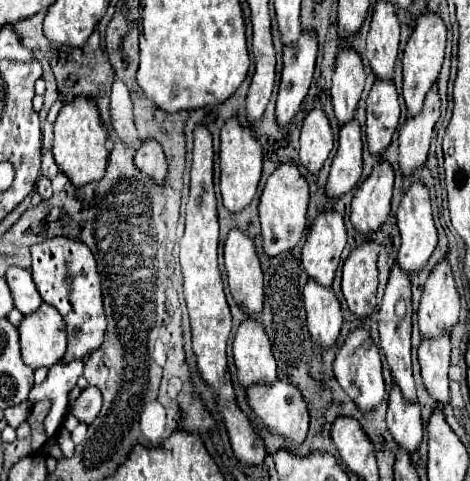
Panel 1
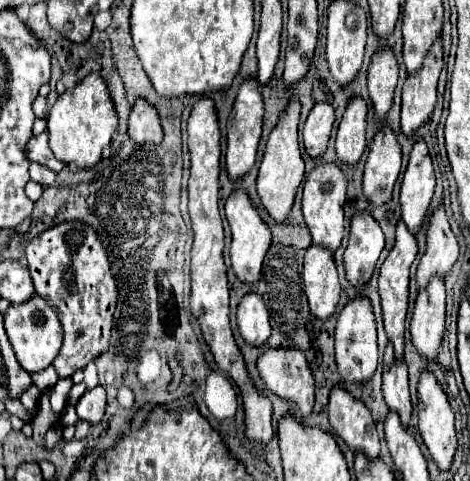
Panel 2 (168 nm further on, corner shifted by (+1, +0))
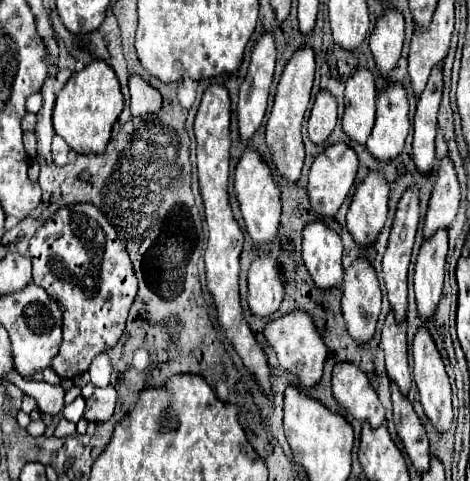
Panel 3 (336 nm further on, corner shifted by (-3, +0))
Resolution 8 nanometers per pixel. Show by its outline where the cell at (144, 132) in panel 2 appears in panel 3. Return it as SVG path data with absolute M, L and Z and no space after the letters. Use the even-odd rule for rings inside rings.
M132 74L128 80L128 88L130 88L130 110L134 116L144 116L160 110L162 96L144 78Z

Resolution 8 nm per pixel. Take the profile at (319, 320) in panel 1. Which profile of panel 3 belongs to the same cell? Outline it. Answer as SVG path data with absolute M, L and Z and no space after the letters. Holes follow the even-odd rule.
M312 220L304 226L302 258L320 288L330 290L342 284L342 240L322 220Z

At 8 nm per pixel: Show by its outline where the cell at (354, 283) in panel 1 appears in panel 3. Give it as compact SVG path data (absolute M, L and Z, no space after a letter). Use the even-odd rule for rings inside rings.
M370 172L358 184L348 208L348 232L360 248L376 242L378 232L386 222L390 186L382 172Z

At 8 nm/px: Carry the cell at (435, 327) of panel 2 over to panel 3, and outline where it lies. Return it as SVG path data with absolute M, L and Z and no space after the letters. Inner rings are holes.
M440 228L430 238L424 238L414 266L414 292L420 316L426 320L436 312L442 298L444 266L448 252L448 232Z

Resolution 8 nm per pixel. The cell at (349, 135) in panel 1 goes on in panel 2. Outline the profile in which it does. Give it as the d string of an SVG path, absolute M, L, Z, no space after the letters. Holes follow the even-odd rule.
M352 98L338 126L336 154L338 154L338 160L342 160L346 166L358 164L358 160L366 150L366 142L364 142L366 112L368 112L366 102L362 98Z

